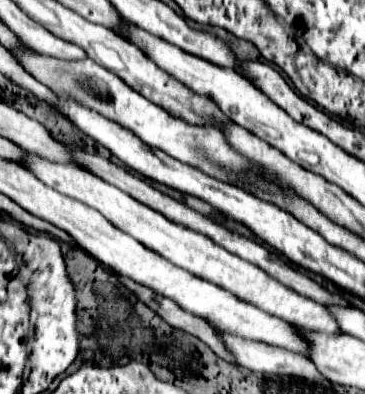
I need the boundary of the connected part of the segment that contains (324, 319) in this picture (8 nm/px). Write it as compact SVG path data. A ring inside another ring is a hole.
M22 151L22 153L24 153L22 159L26 163L26 169L32 171L42 183L46 183L48 187L52 187L52 189L56 189L56 191L60 191L60 193L64 193L72 199L78 199L78 201L98 209L118 229L132 235L142 245L150 247L152 251L158 251L168 261L172 261L172 263L180 265L182 269L194 273L196 277L204 277L210 283L216 283L218 287L228 289L236 297L240 297L240 299L260 307L262 311L266 311L274 317L280 317L280 319L284 319L284 321L288 321L296 327L302 327L302 329L308 329L308 331L322 331L322 333L328 333L328 335L342 333L336 319L334 319L334 315L324 305L320 305L320 303L292 291L290 287L282 285L278 279L266 275L266 271L262 271L260 267L236 257L234 253L226 251L224 247L220 247L218 243L208 239L206 235L166 219L162 213L146 207L144 203L132 199L130 195L124 195L124 191L120 191L118 187L112 187L110 183L102 181L94 173L78 167L76 163L56 163L56 161L44 159L36 153L30 153L30 151Z

